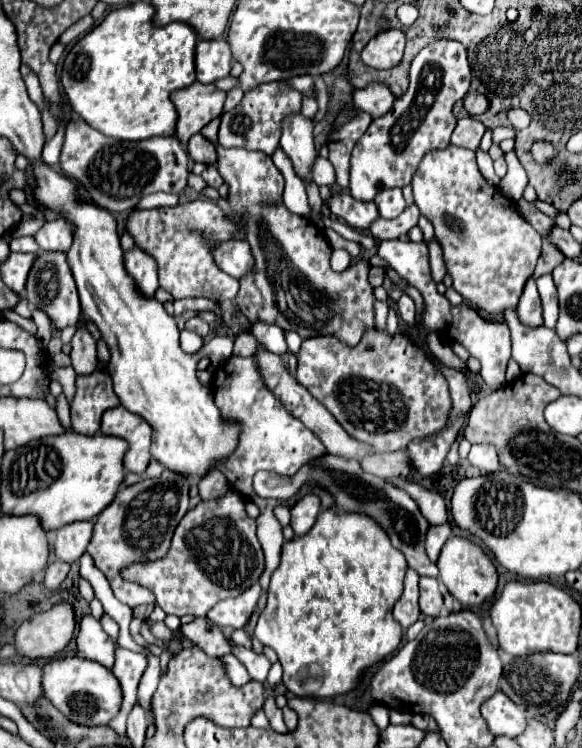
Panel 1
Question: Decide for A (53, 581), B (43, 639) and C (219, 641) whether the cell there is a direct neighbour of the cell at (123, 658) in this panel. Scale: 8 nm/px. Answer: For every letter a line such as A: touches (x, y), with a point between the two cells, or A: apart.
A: apart
B: apart
C: apart

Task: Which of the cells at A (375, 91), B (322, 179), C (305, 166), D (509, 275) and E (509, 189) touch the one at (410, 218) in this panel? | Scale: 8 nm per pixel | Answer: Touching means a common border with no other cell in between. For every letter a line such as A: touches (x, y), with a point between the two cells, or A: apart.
A: apart
B: apart
C: apart
D: touches (418, 208)
E: apart

